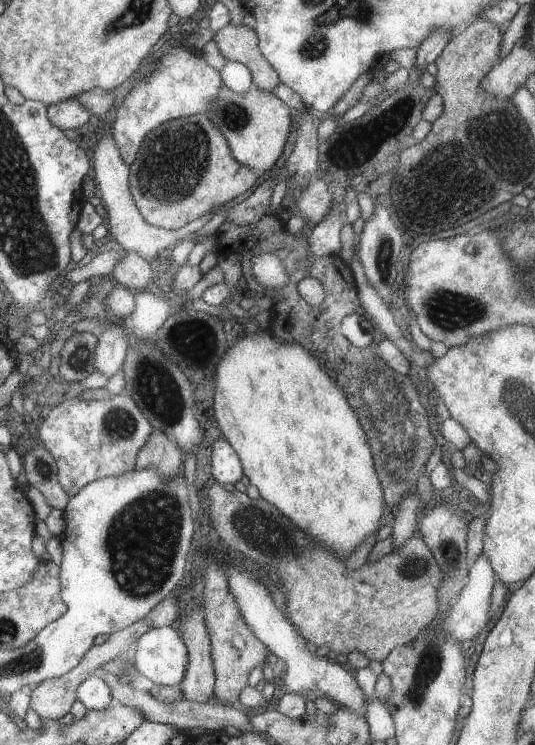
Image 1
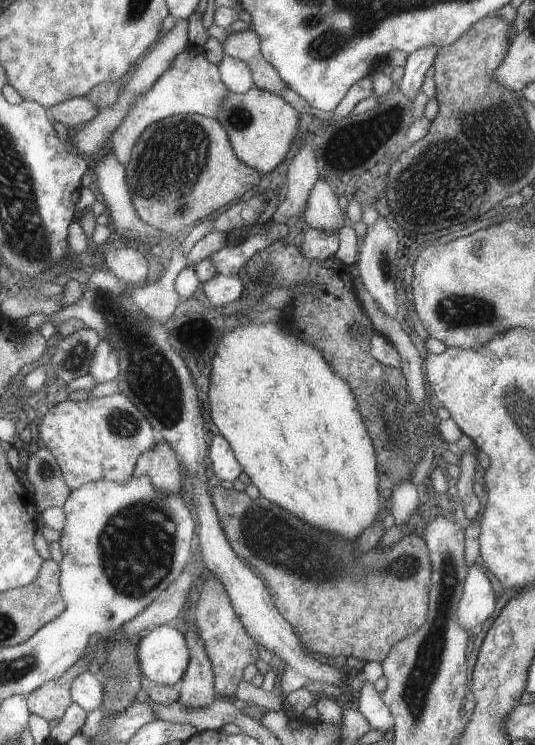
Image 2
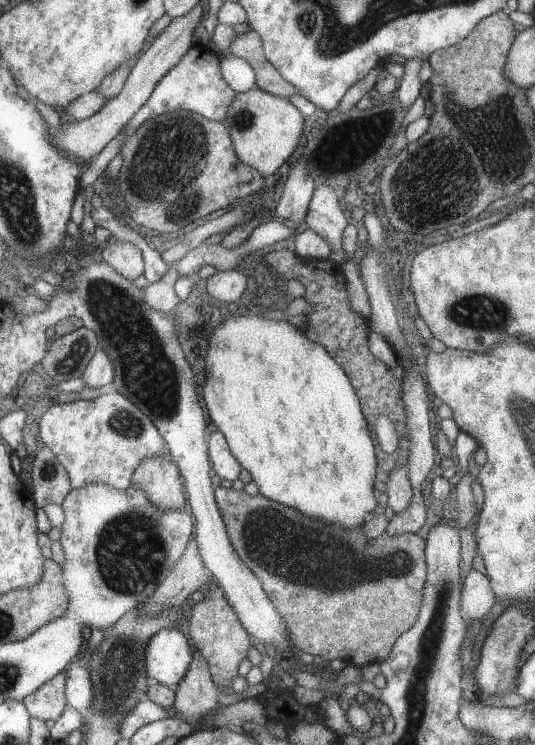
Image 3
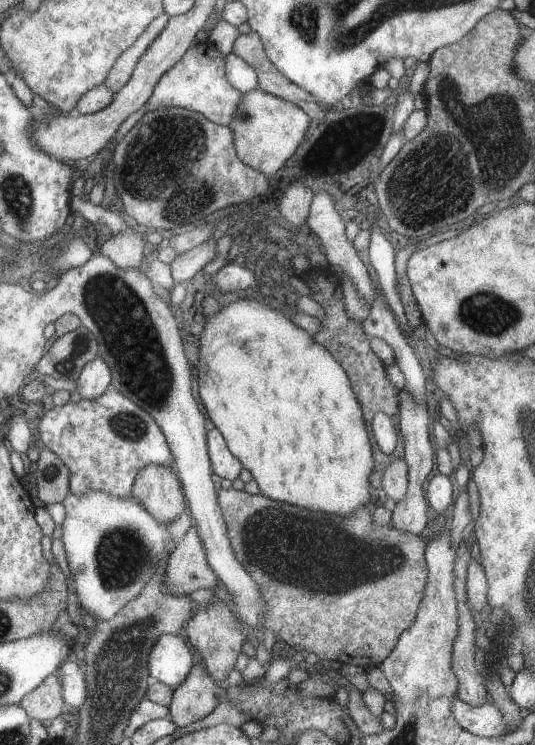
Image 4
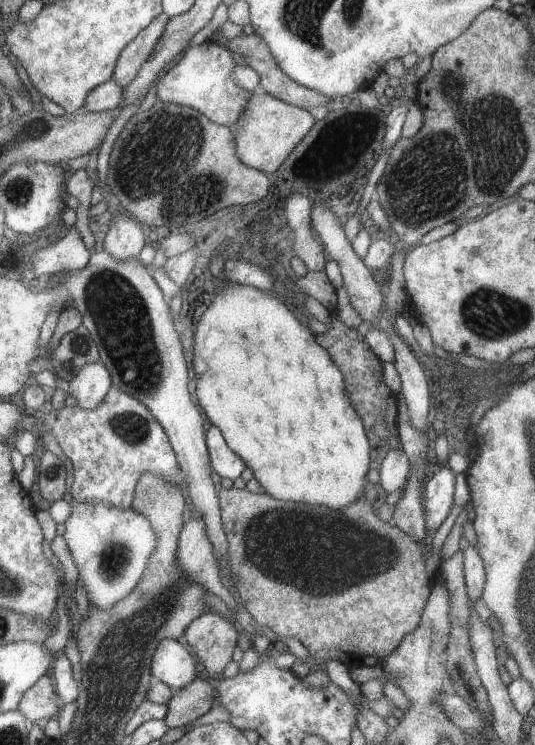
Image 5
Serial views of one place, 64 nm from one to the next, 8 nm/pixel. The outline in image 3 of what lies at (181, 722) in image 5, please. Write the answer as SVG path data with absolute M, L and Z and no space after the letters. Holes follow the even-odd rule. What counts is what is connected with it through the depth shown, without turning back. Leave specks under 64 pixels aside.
M195 648L191 654L194 654L194 658L186 676L175 686L172 708L177 719L193 725L193 722L211 714L217 706L230 705L241 697L230 690L215 686L210 666L201 651Z

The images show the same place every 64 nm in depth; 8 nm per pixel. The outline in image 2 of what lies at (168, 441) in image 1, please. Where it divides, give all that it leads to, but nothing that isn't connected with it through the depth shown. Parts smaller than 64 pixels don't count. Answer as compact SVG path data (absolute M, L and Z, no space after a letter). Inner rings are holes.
M160 437L153 448L138 458L132 476L147 476L159 490L167 490L167 494L182 492L182 464L174 448Z

